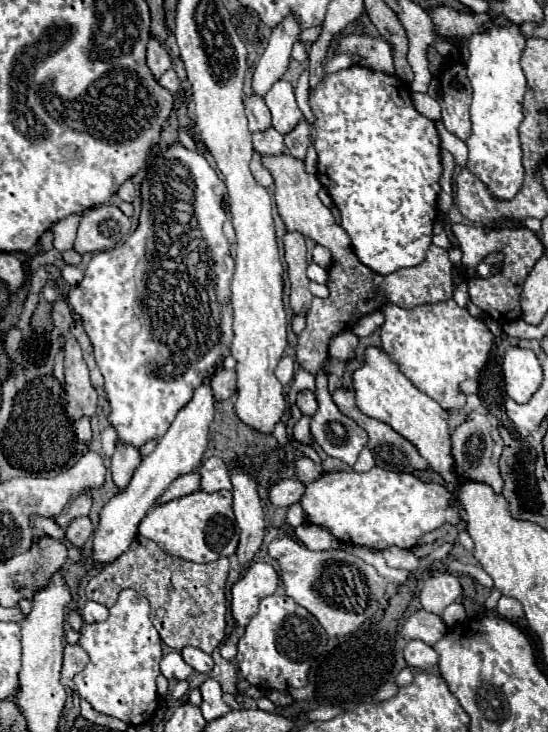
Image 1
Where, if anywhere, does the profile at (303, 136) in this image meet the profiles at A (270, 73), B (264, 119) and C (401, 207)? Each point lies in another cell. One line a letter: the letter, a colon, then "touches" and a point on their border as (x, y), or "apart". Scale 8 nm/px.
A: apart
B: apart
C: touches (311, 136)

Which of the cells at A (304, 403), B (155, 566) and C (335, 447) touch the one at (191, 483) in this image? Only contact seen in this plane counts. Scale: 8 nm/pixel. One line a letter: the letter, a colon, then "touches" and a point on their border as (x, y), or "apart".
A: apart
B: apart
C: apart

